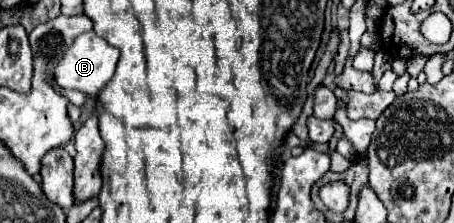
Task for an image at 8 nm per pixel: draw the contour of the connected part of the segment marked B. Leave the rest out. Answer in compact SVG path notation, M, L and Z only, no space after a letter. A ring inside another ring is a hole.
M96 32L80 34L74 40L74 44L60 58L60 62L56 66L56 82L62 88L80 90L80 92L96 98L100 94L100 90L112 80L118 58L120 58L120 52L116 48L108 46L108 42L104 42L104 38L100 38L100 36L96 36Z

